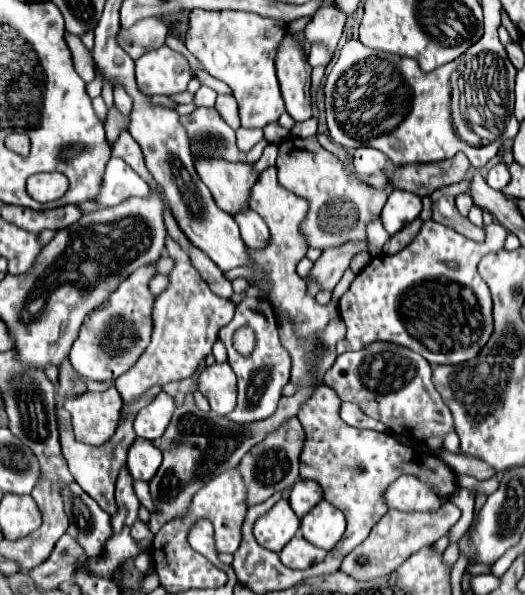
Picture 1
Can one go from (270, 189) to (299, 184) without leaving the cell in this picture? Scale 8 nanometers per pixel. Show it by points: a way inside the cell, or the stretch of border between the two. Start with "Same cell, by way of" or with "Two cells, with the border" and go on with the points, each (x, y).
Two cells, with the border (275, 167), (277, 168), (278, 182), (286, 190), (308, 201), (309, 208), (303, 223), (301, 223), (300, 232), (305, 236), (309, 247)

